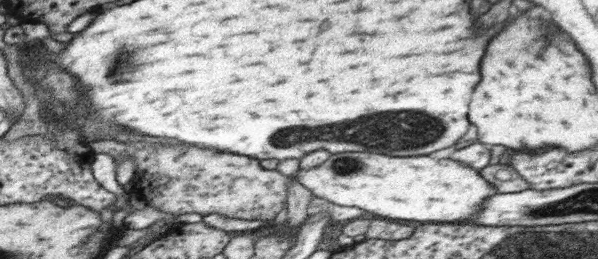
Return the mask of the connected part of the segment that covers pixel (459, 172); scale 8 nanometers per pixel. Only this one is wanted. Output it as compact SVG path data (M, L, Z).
M347 152L330 155L320 167L300 168L297 171L298 182L308 189L313 196L326 199L330 203L342 207L359 207L371 217L404 219L404 221L420 221L420 223L458 223L470 219L480 203L496 195L496 191L486 183L480 170L468 166L457 159L434 159L430 155L391 157L368 152Z

